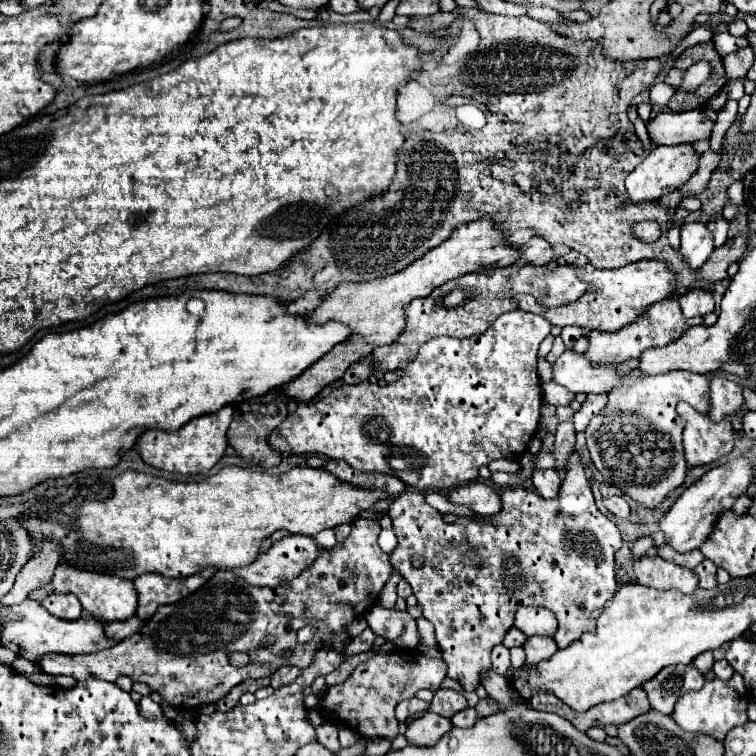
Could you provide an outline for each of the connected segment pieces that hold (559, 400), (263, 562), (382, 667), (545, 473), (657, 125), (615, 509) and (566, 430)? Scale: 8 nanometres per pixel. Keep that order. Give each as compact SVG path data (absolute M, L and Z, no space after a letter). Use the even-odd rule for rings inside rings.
M557 382L543 384L543 396L545 396L545 402L549 402L553 406L569 406L575 400L575 394L569 392L567 388L559 386Z
M289 534L285 536L281 542L273 544L267 552L259 554L257 560L251 566L243 566L243 568L235 568L233 572L243 578L245 582L253 584L253 586L281 586L285 582L291 582L293 578L297 578L303 570L307 570L315 558L319 558L319 552L323 552L323 548L311 538L311 536L301 536L301 534Z
M391 652L377 654L371 660L359 664L355 672L339 686L331 686L321 700L321 708L335 720L335 724L349 726L361 736L367 738L387 738L397 736L397 718L395 706L401 700L413 698L421 688L439 690L447 674L447 664L443 658L427 658L421 652Z
M535 470L533 476L533 486L543 498L555 498L561 488L561 474L557 470Z
M701 110L661 112L647 122L647 132L657 146L675 146L709 138L713 126L715 124Z
M611 496L611 498L605 498L603 502L605 502L607 510L613 516L617 516L617 518L627 518L629 516L629 504L627 504L627 500L623 496Z
M561 422L557 426L557 434L555 434L555 460L557 460L557 470L563 470L567 466L569 454L575 446L575 428L573 422Z

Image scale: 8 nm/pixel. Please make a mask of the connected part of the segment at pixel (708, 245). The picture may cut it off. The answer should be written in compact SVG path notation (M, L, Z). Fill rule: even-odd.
M691 222L681 226L681 254L691 268L701 268L713 248L713 234L707 224Z

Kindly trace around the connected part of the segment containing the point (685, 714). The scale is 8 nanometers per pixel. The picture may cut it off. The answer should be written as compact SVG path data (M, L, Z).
M733 674L731 680L715 678L715 680L705 682L701 690L683 694L679 702L675 704L671 718L687 732L703 732L703 734L723 740L731 728L747 722L747 704L749 700L747 700L747 688L743 684L743 678L739 674Z

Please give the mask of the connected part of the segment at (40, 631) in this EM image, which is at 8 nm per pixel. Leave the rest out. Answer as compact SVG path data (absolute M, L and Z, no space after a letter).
M29 598L19 606L13 606L13 612L21 612L23 620L7 622L1 626L1 646L13 650L17 656L27 658L29 662L37 662L43 654L87 654L117 644L103 634L103 622L91 616L83 616L77 620L55 618L39 602Z

